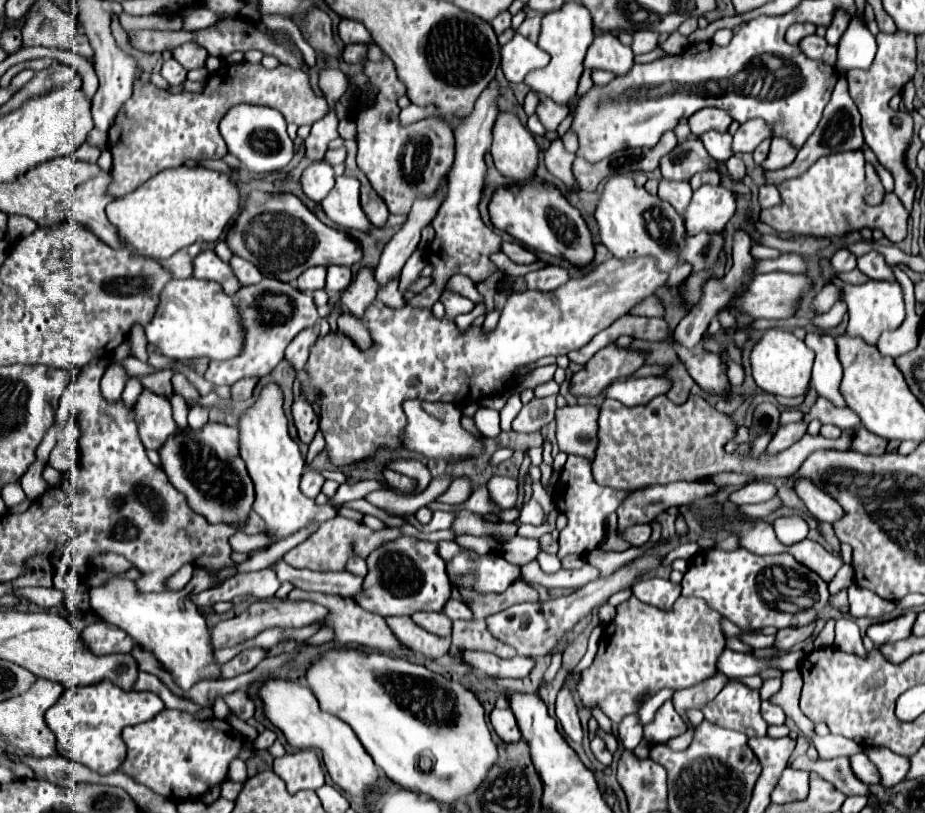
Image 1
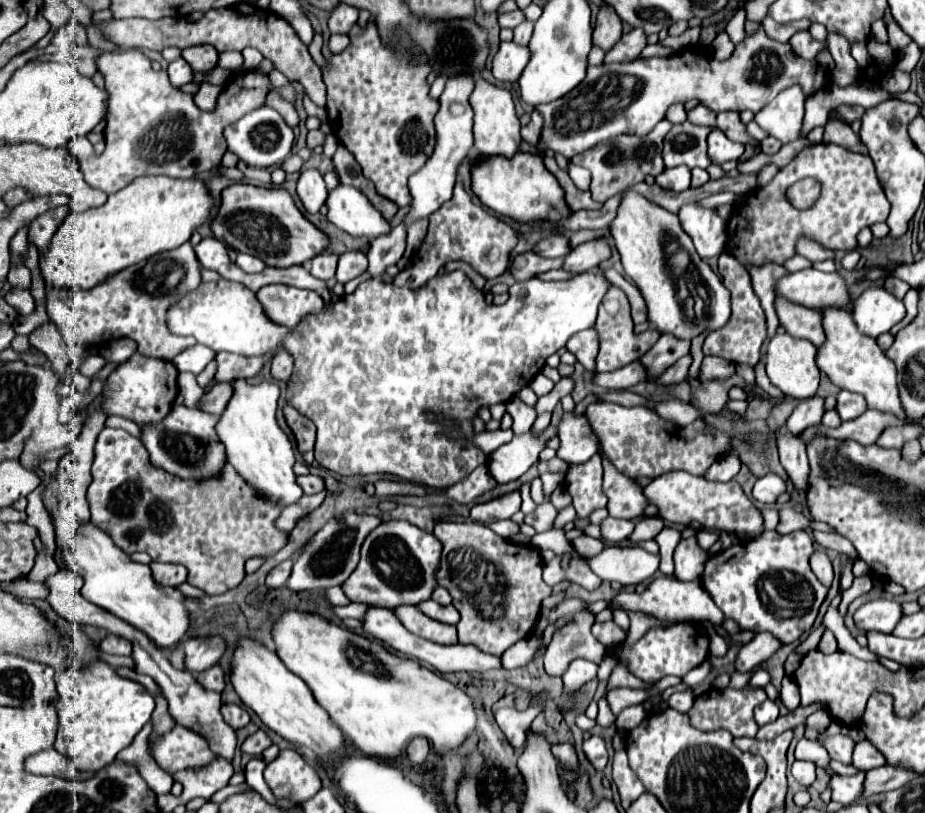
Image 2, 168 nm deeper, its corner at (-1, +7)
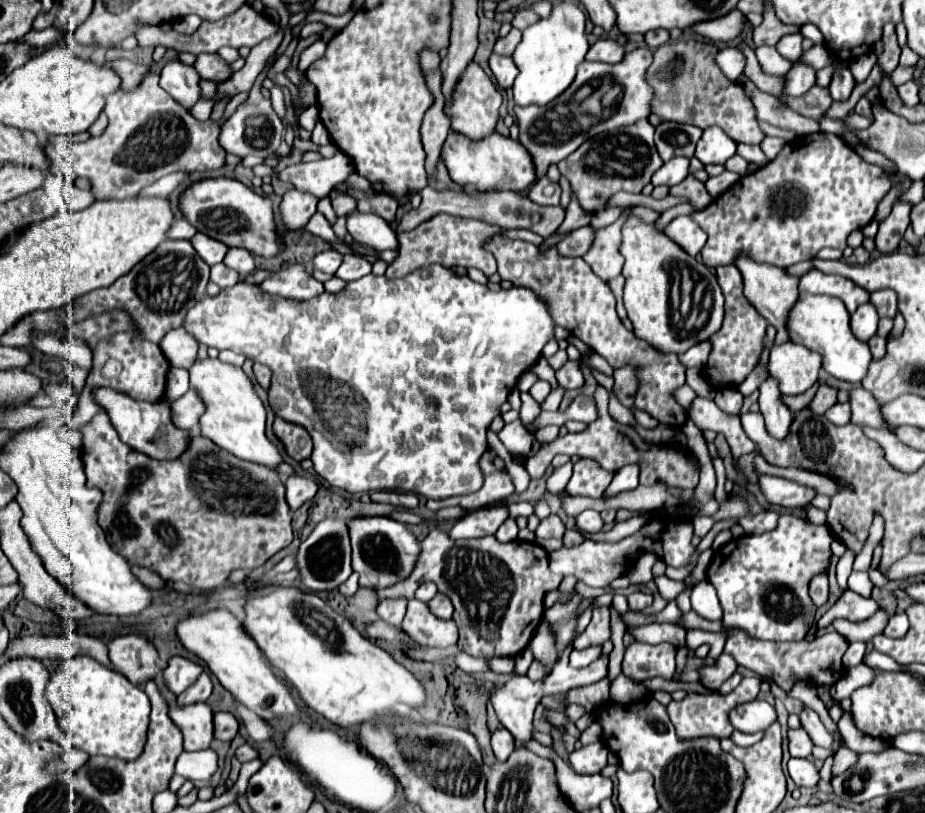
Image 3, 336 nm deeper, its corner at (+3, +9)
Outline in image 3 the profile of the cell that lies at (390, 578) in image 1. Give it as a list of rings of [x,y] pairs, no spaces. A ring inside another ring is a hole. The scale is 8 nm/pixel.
[[[361,516],[347,522],[351,548],[353,548],[353,570],[359,572],[359,586],[365,588],[387,588],[405,580],[413,570],[413,560],[417,560],[419,544],[409,528],[387,516]]]

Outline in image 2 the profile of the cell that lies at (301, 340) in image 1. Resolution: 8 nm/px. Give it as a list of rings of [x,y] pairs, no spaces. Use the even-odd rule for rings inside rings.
[[[279,352],[271,362],[271,374],[275,380],[289,380],[293,374],[293,356],[289,352]]]

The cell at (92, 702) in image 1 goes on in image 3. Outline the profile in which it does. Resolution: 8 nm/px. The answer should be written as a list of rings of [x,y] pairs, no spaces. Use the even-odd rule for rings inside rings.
[[[75,656],[57,666],[55,674],[47,682],[45,698],[47,704],[51,704],[59,730],[63,730],[65,736],[71,738],[69,740],[63,734],[63,740],[58,744],[62,749],[61,756],[71,748],[79,748],[89,756],[103,754],[123,760],[141,756],[147,742],[151,710],[149,698],[141,688],[133,686],[119,672],[99,664],[91,656]]]

